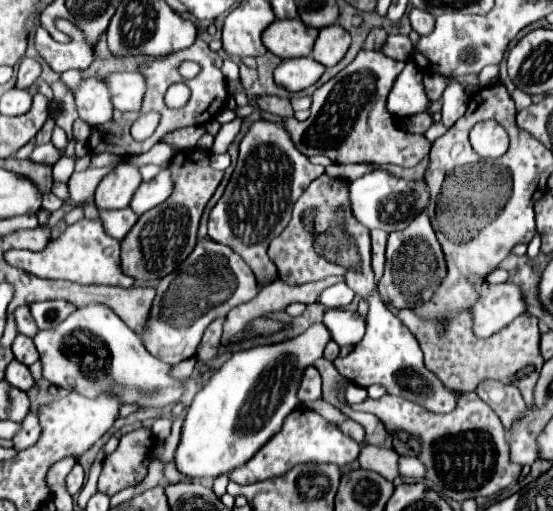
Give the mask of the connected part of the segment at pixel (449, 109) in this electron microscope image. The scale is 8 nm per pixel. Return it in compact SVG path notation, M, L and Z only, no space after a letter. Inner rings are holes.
M455 82L451 86L447 86L447 90L443 92L443 110L441 110L441 122L449 128L455 124L455 120L459 116L463 116L465 108L467 108L467 100L469 96L463 92L461 86L457 86Z

